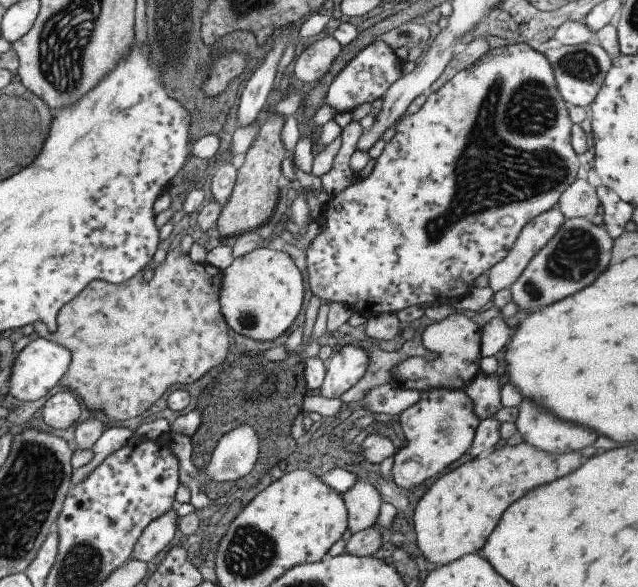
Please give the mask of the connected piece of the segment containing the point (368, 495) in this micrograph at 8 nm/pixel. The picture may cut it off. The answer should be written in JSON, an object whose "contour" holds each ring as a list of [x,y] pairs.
{"contour":[[[358,478],[355,486],[343,496],[348,510],[347,530],[353,533],[371,528],[378,522],[381,505],[384,503],[379,491],[367,480]]]}

